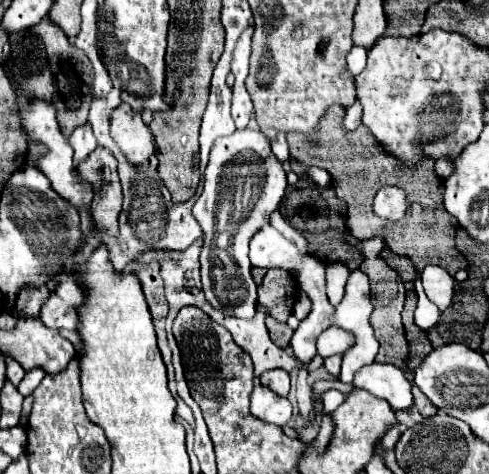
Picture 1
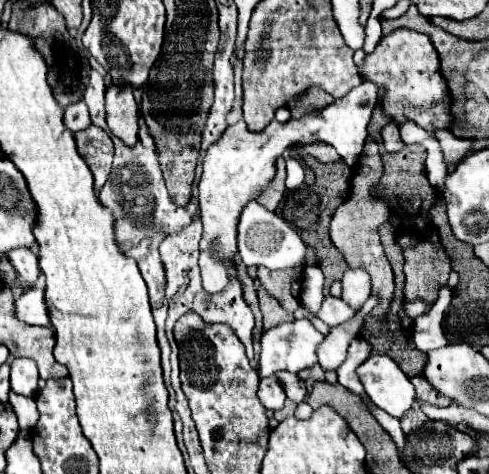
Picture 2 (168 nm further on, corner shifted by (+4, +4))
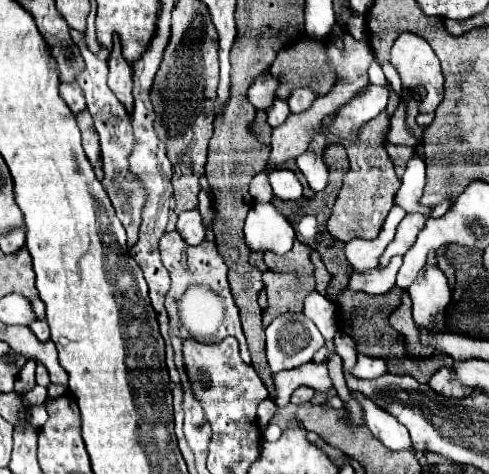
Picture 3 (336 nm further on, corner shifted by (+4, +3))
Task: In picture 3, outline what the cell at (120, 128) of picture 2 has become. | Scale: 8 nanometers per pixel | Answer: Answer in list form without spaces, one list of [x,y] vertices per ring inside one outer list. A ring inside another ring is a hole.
[[[115,36],[115,46],[109,54],[109,88],[113,90],[113,94],[119,98],[119,102],[125,106],[127,112],[131,112],[133,108],[133,78],[131,78],[131,66],[127,64],[127,60],[123,60],[121,48],[119,48],[119,38]]]

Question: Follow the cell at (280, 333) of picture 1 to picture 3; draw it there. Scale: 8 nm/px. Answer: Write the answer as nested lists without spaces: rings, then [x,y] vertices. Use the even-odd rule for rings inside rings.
[[[263,272],[263,282],[269,296],[269,308],[263,312],[263,326],[269,326],[273,318],[287,312],[303,312],[303,300],[315,290],[313,276],[295,276],[279,272]]]

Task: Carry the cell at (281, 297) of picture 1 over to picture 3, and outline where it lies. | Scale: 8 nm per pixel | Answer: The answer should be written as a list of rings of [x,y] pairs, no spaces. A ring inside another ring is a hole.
[[[295,240],[291,252],[287,256],[275,256],[273,252],[265,252],[265,264],[269,270],[277,272],[297,272],[297,274],[313,274],[311,248]]]

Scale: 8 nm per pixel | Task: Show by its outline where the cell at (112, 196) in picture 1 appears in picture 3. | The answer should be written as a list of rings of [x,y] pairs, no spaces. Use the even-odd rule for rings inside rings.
[[[87,110],[79,112],[77,124],[79,124],[81,134],[83,134],[83,150],[85,150],[85,154],[87,154],[91,164],[97,164],[99,158],[101,158],[101,148],[99,148],[99,134],[97,134],[97,130],[93,126],[91,114]]]

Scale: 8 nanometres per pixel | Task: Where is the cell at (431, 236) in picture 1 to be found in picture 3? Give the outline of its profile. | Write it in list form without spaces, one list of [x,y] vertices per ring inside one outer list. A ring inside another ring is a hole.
[[[407,292],[403,294],[403,302],[391,314],[389,322],[397,332],[401,332],[405,336],[405,350],[411,358],[429,358],[429,356],[433,356],[433,352],[435,352],[433,348],[427,348],[427,346],[419,344],[419,330],[413,322],[413,316],[411,316],[411,298],[409,298]]]

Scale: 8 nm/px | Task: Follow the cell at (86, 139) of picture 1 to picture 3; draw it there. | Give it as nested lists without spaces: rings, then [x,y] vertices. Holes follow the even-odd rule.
[[[77,82],[61,84],[59,90],[61,90],[61,98],[67,102],[67,106],[71,108],[73,114],[77,114],[77,112],[81,112],[85,108],[85,96],[83,96],[83,92],[81,92]]]

